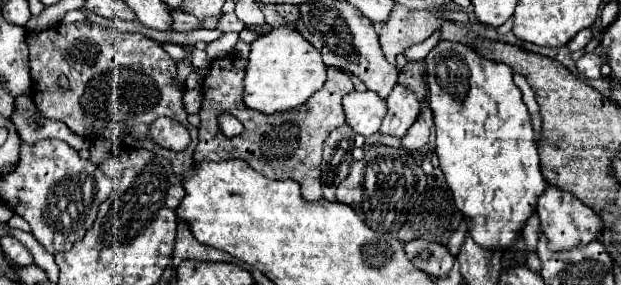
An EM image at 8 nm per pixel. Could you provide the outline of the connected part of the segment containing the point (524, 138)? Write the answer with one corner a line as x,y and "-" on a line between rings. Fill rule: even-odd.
440,41
426,55
424,63
428,101
436,125
434,149
440,159
440,169
446,175
446,183
452,189
454,203
468,219
468,231
478,245
486,249
512,247
516,233
534,213
536,199
544,191
544,177
540,171
530,115
522,101
522,91
512,81
512,69
504,63
488,61
472,47
456,41

